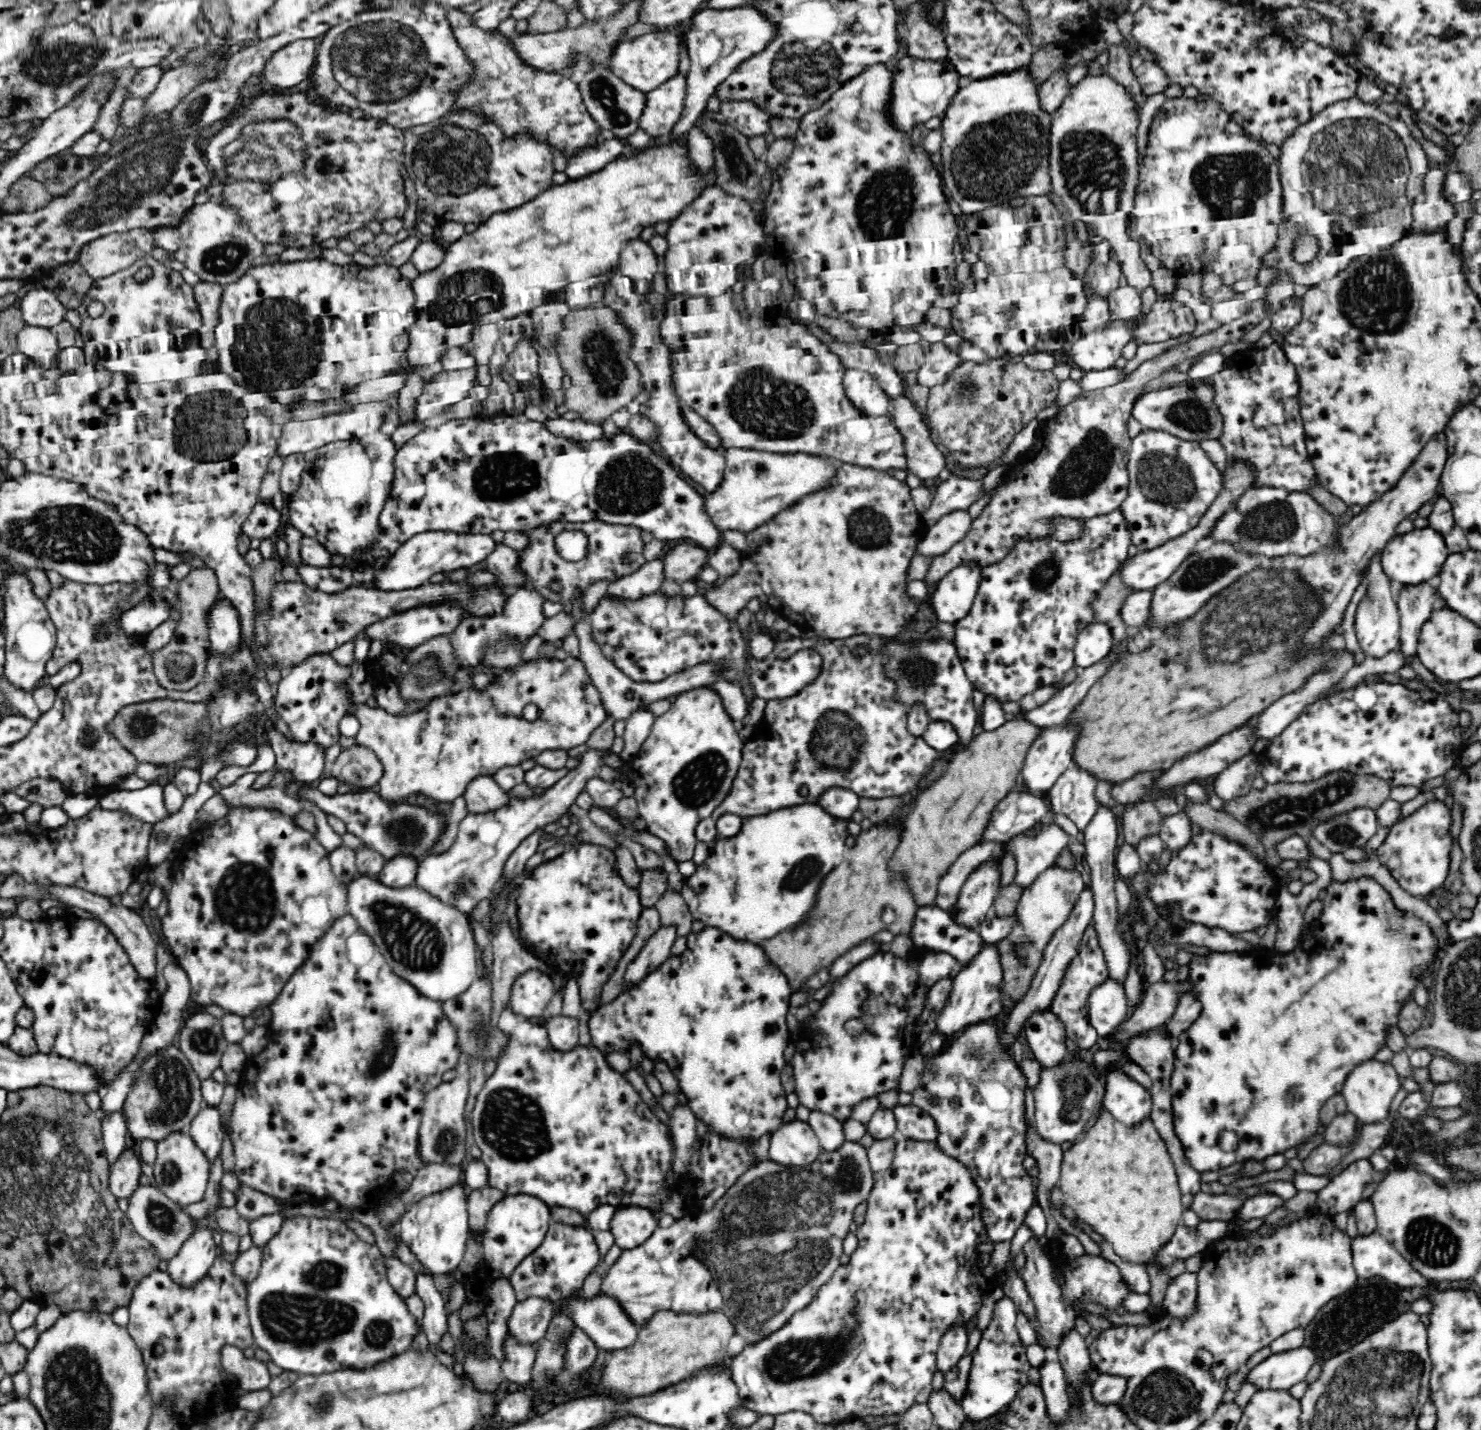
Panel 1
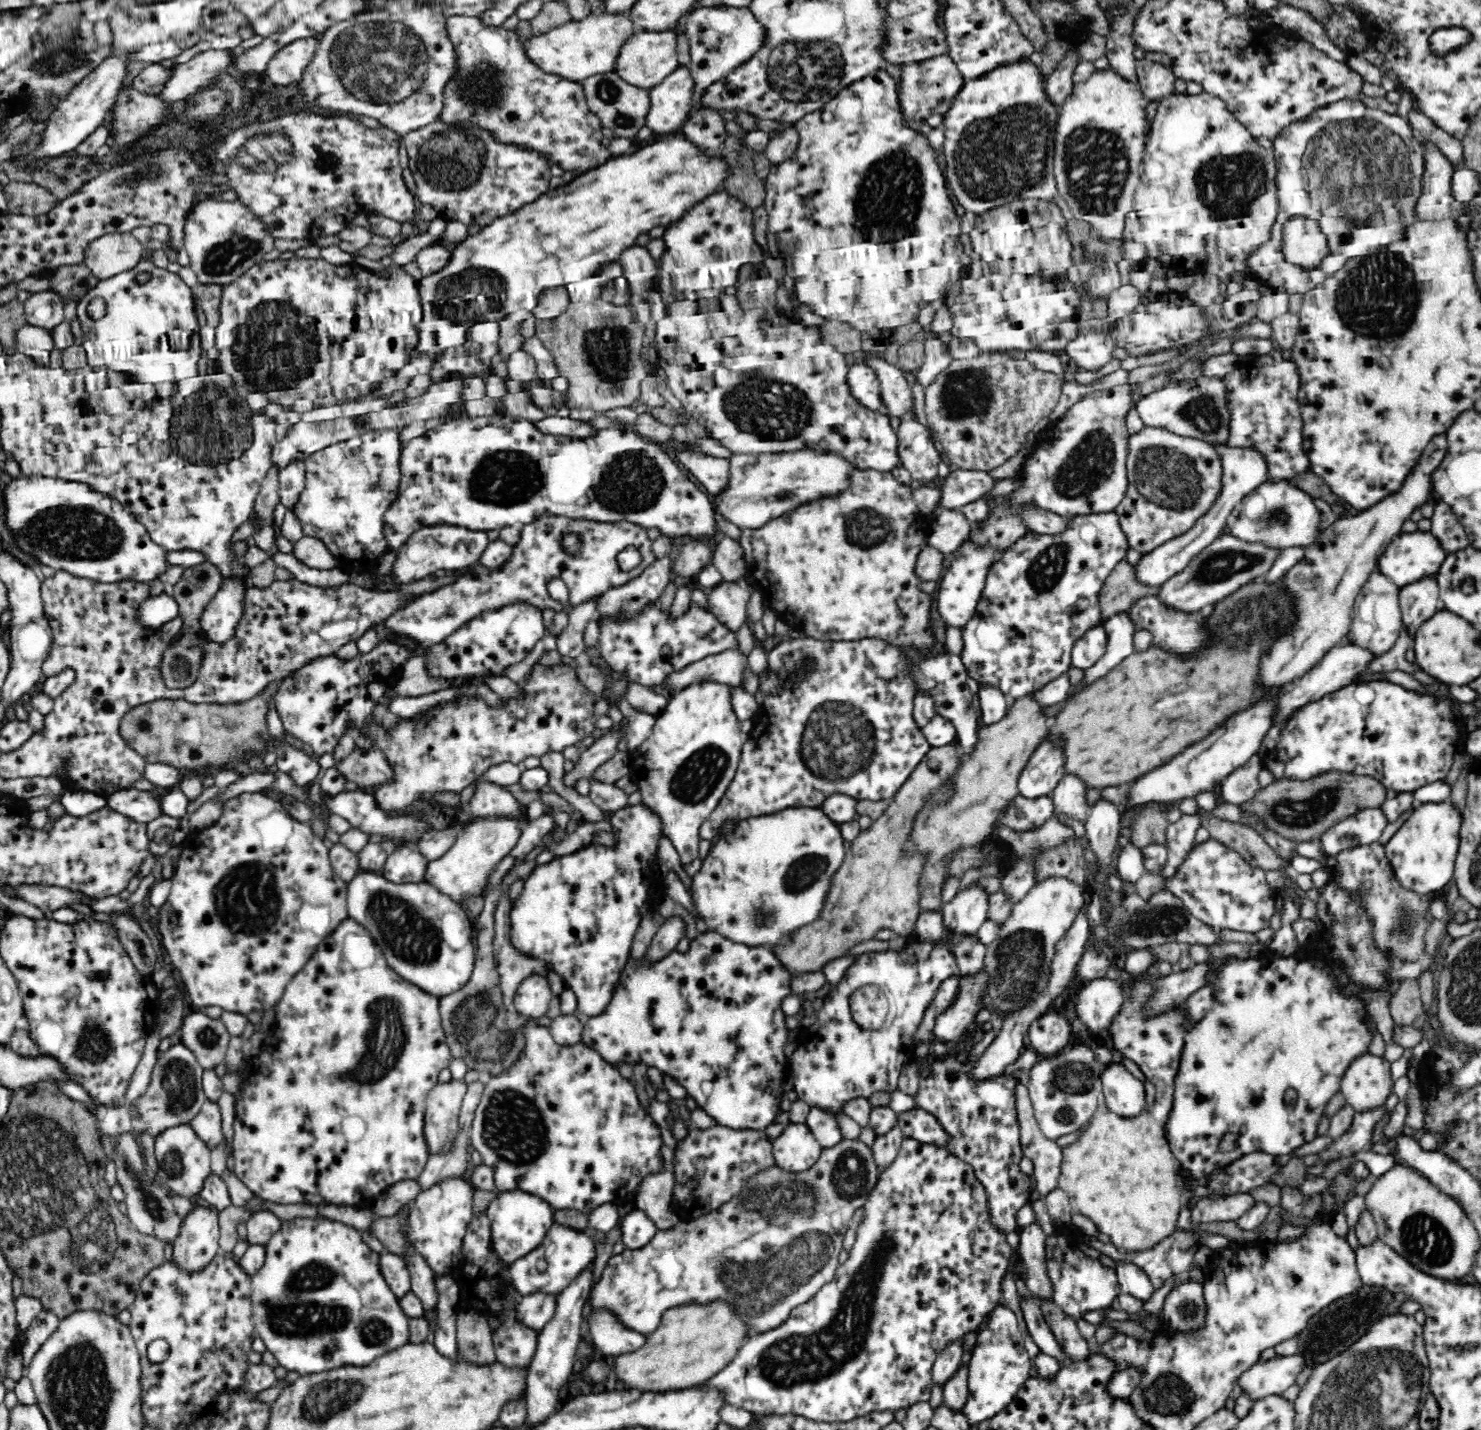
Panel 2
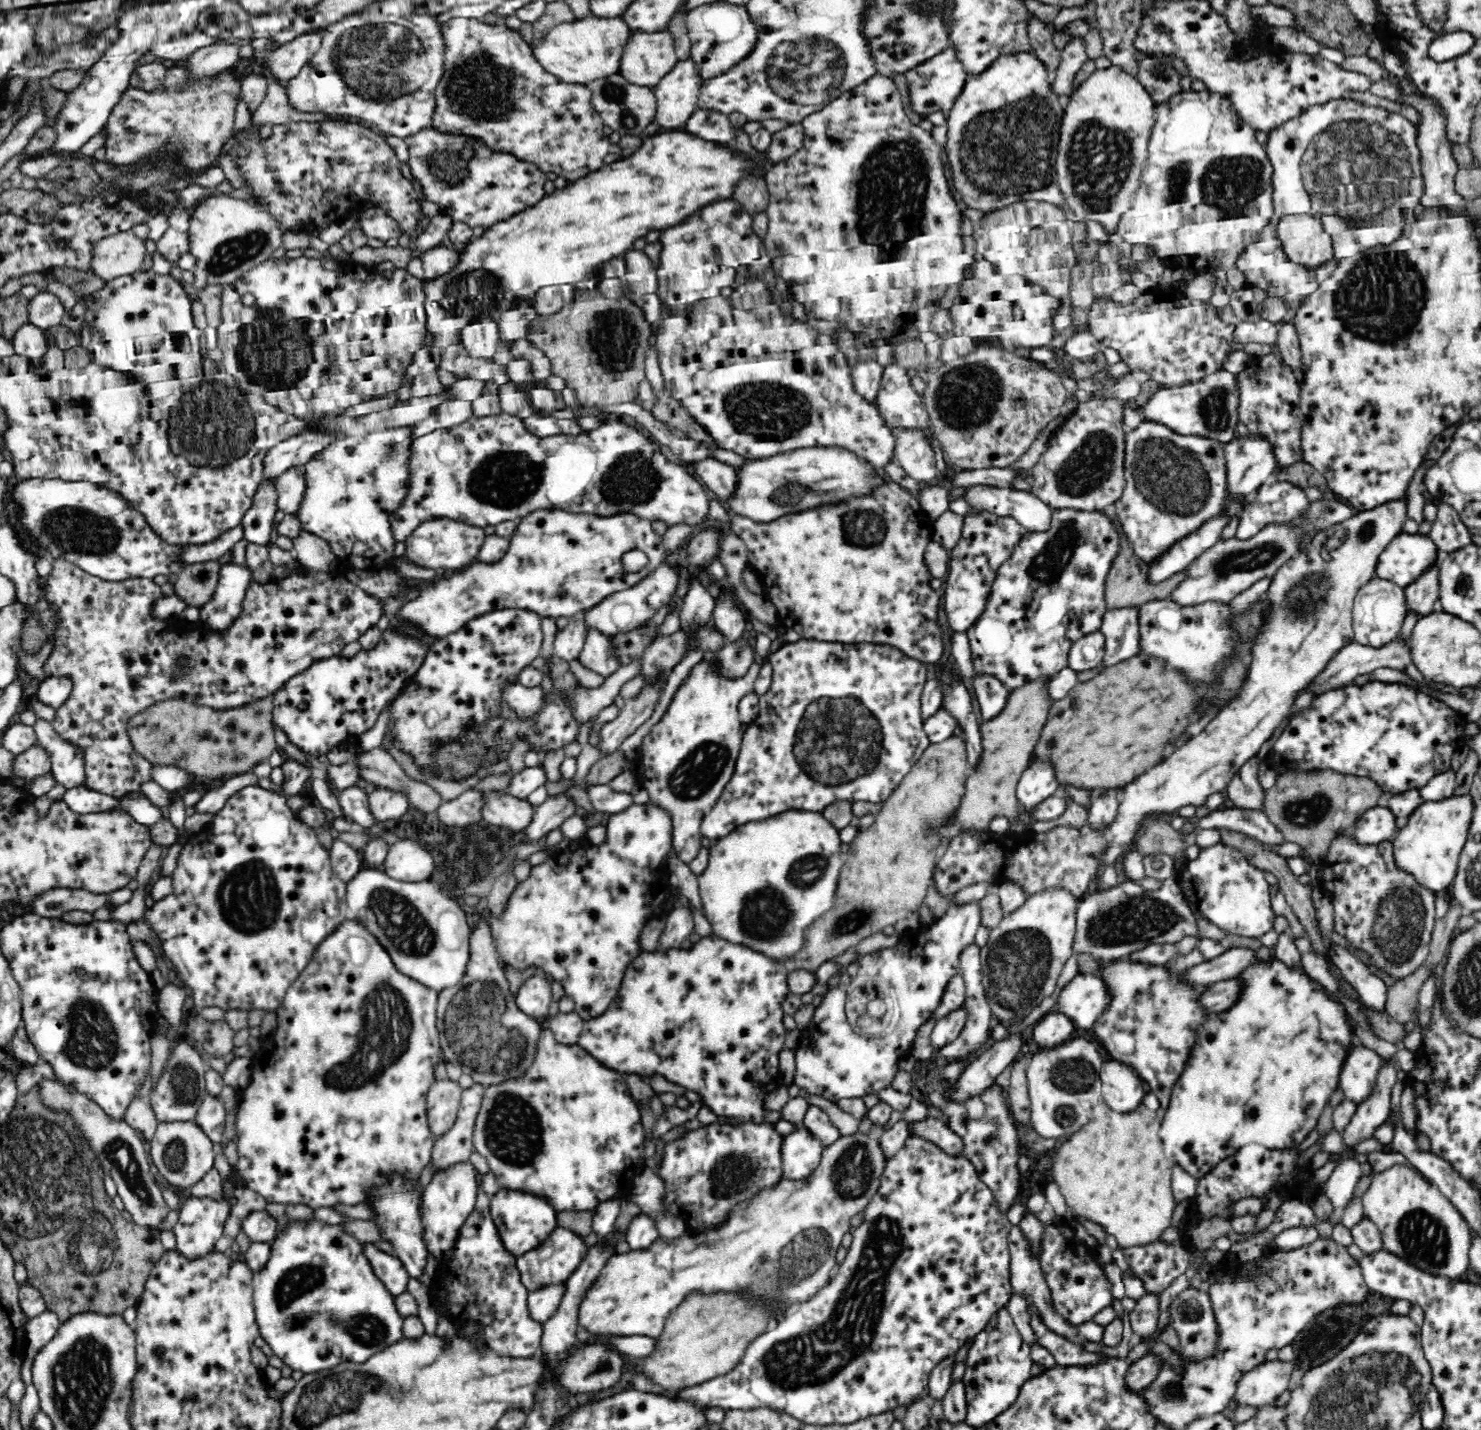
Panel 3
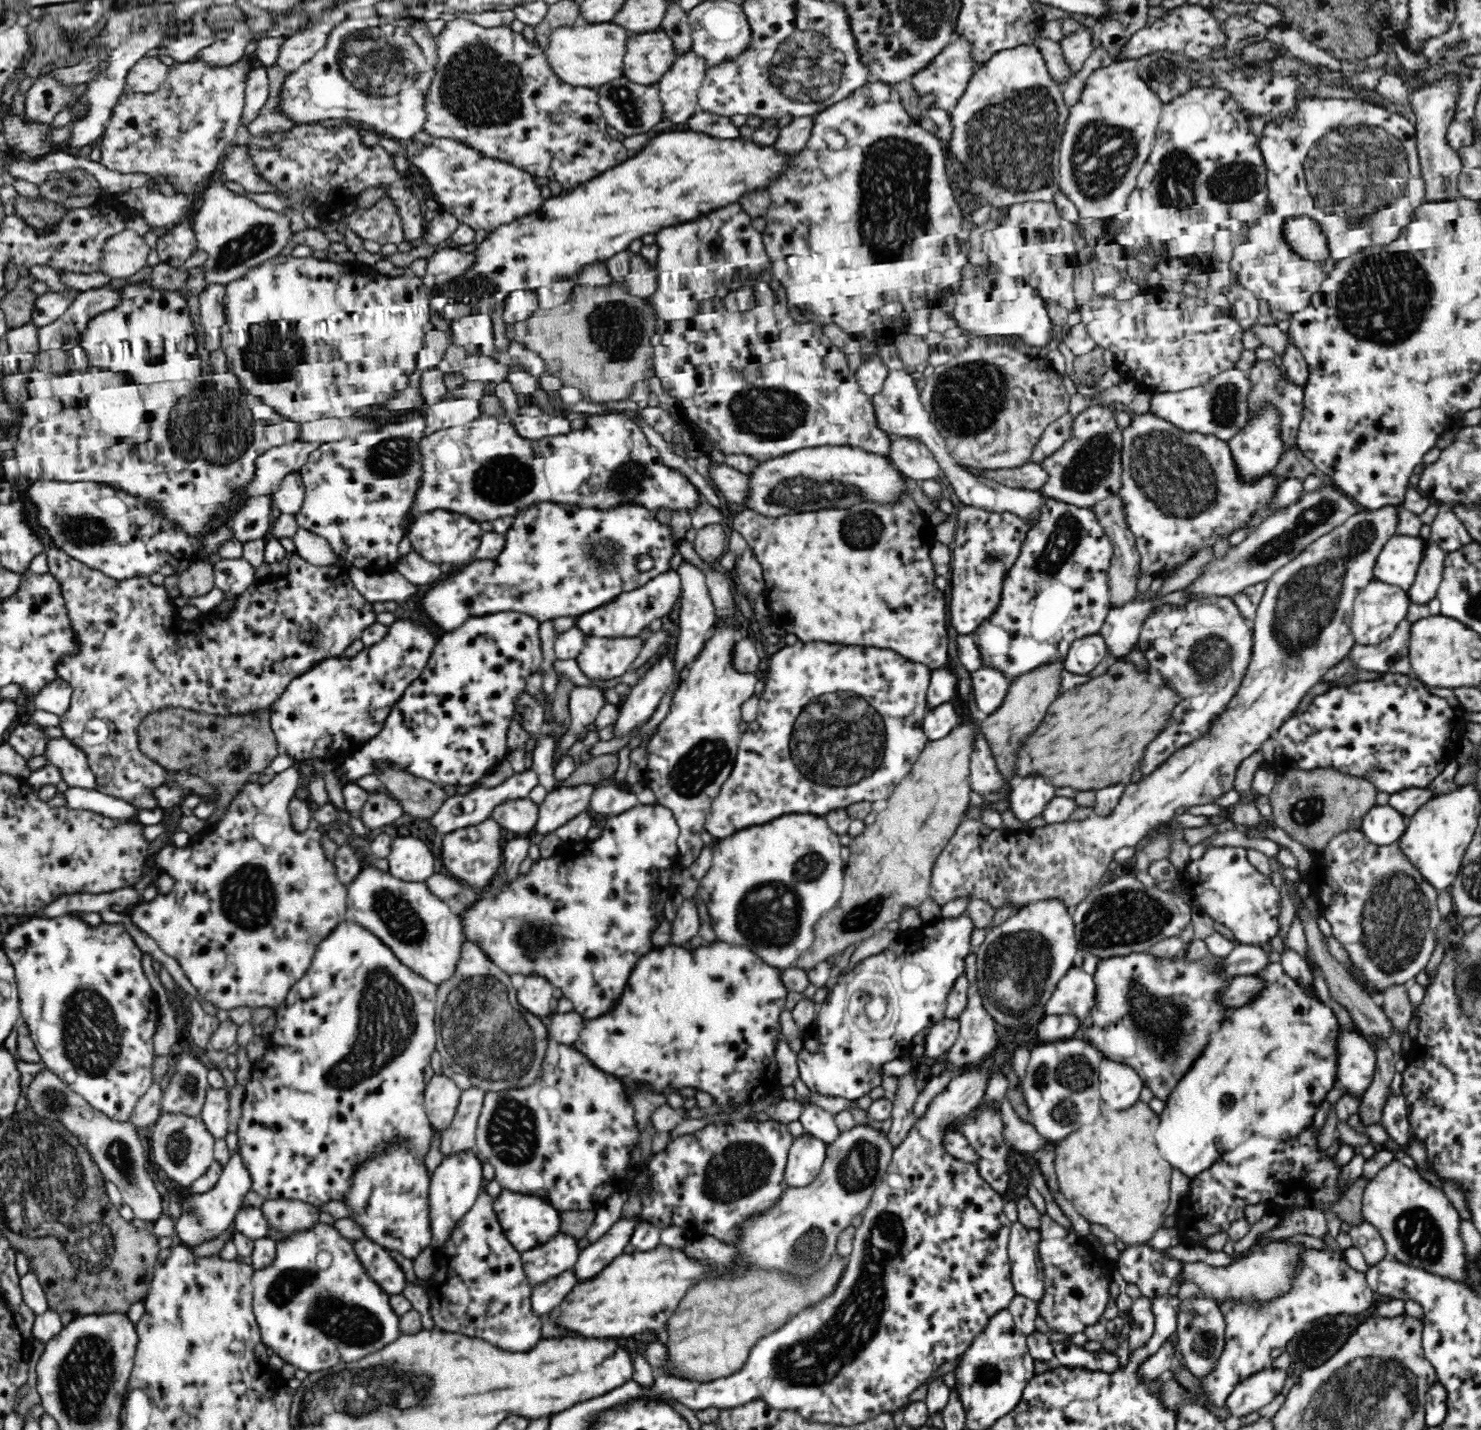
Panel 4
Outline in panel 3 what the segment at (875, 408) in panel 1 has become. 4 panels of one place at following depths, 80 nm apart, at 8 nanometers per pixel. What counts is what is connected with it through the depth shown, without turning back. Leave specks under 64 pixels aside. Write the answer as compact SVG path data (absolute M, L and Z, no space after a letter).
M873 359L870 362L858 363L851 370L855 389L858 394L864 396L869 402L875 402L877 396L882 390L885 366L880 366Z

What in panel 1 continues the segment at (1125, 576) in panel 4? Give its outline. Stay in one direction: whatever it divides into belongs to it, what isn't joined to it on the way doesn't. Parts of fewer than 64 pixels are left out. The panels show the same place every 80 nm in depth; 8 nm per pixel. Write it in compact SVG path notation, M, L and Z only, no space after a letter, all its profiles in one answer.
M1122 566L1118 567L1099 590L1098 597L1094 600L1092 609L1096 613L1096 622L1110 624L1116 620L1121 614L1122 607L1134 592L1136 588L1124 582Z

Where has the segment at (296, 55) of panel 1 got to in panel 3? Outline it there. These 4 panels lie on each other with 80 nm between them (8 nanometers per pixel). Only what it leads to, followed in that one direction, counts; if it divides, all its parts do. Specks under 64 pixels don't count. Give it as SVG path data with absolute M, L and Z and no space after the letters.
M326 27L298 35L296 38L290 40L290 42L282 44L282 46L271 52L272 57L267 60L267 63L274 78L287 82L291 78L294 78L299 73L302 66L304 66L316 52L318 52L318 49L322 44L322 36L324 36L324 32L326 32Z

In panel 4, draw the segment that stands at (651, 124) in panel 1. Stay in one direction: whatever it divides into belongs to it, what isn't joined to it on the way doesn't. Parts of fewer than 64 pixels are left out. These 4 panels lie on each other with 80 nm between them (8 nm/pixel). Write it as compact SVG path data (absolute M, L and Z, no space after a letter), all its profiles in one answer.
M690 48L686 52L675 56L674 62L657 82L660 99L664 103L664 119L670 120L672 125L686 123L698 110L697 92L704 82L707 68L706 57L698 55L693 48Z

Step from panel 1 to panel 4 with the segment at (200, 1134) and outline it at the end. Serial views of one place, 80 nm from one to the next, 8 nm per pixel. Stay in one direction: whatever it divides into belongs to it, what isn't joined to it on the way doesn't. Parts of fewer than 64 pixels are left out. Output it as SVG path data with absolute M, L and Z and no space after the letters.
M210 1086L206 1093L206 1100L200 1115L214 1138L225 1137L230 1124L230 1098L226 1088Z

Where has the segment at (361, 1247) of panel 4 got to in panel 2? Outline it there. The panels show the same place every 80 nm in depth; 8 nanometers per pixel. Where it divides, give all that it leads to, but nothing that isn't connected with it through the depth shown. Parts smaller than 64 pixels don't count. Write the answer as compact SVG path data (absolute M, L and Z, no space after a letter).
M387 1251L378 1255L379 1273L388 1283L390 1291L398 1298L411 1292L409 1270L403 1257Z

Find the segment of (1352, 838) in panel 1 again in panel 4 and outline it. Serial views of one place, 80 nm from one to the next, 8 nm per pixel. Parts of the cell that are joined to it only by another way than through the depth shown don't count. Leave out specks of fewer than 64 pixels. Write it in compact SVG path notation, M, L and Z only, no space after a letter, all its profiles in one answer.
M1390 804L1373 806L1362 821L1361 830L1373 844L1391 846L1401 841L1408 819Z

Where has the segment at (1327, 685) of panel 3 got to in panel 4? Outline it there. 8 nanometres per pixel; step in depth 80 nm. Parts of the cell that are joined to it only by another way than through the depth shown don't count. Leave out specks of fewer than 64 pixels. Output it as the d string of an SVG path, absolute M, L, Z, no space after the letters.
M1408 614L1390 636L1375 645L1355 645L1347 655L1358 669L1370 672L1409 673L1409 638L1413 622Z

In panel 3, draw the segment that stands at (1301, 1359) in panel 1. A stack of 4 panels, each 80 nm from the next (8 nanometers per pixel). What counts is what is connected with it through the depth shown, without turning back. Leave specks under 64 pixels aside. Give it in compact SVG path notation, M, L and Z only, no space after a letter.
M1266 1361L1256 1366L1238 1381L1232 1406L1258 1409L1273 1404L1275 1398L1287 1390L1293 1371L1293 1362Z

